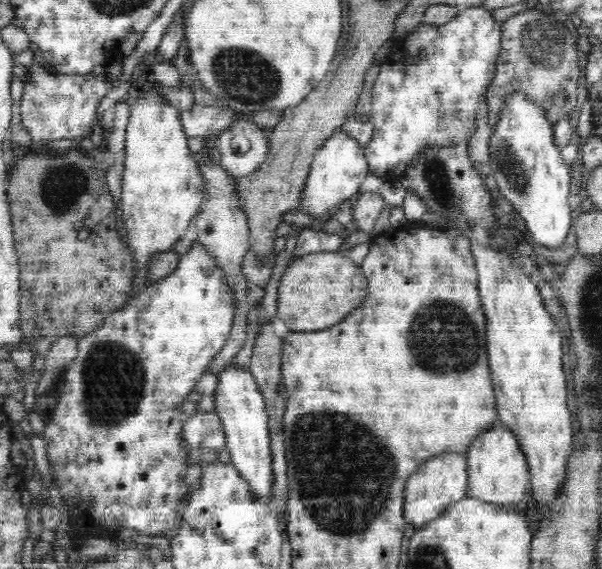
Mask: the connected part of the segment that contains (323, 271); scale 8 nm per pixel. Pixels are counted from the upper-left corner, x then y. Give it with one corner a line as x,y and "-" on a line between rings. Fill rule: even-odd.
320,252
294,260
282,274
278,286
277,316
292,332
320,331
333,327
361,307
368,293
361,266
346,252

